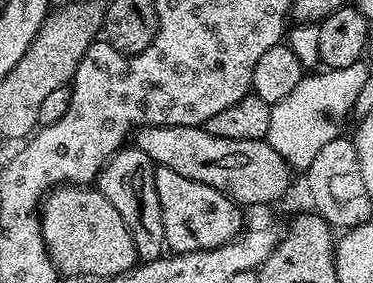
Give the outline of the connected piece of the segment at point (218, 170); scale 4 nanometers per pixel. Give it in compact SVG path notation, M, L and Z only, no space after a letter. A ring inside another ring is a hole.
M156 125L155 127L137 128L133 132L132 143L140 149L140 153L148 153L148 157L155 165L172 169L172 173L180 173L180 177L188 177L188 181L200 181L200 185L208 185L247 208L248 206L258 207L261 203L274 203L290 187L291 167L265 139L232 141L228 137L216 137L208 133L205 126Z

